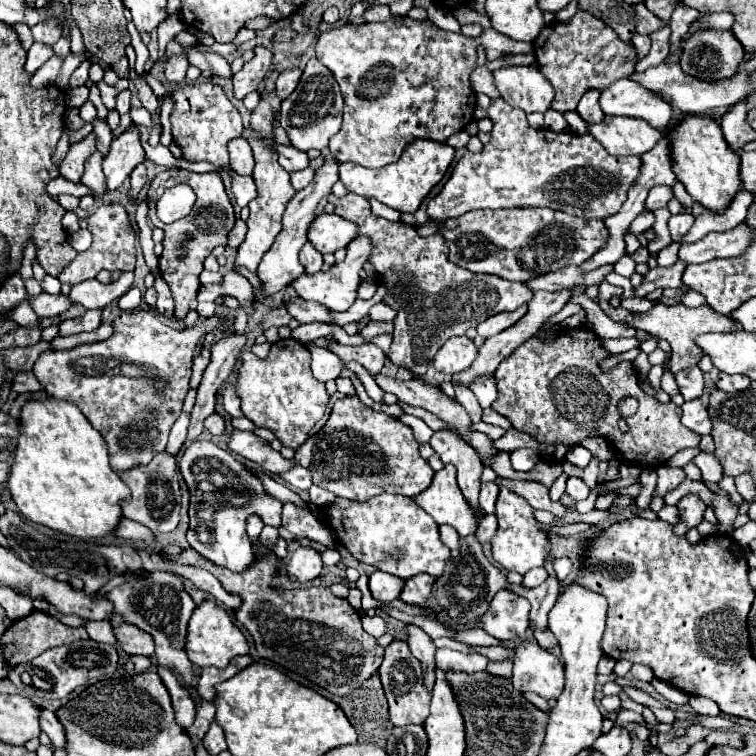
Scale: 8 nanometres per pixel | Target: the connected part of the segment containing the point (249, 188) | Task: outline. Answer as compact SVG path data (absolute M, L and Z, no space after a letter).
M230 174L232 176L232 194L236 198L236 204L240 208L248 206L256 198L256 186L250 176L240 176L240 174Z

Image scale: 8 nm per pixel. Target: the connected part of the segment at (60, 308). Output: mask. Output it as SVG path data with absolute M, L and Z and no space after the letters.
M42 292L36 300L28 298L28 302L32 304L34 312L42 318L44 316L58 316L74 304L74 300L68 294L48 294L48 292Z

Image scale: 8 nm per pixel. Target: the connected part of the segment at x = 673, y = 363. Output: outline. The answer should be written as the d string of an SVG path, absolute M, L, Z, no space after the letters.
M602 288L600 294L598 294L598 304L604 310L604 314L608 314L616 322L626 322L628 326L632 326L636 330L644 330L644 332L650 332L650 334L656 334L656 336L668 340L668 344L672 346L672 358L668 362L668 370L672 374L678 374L678 372L682 372L686 368L698 366L700 358L704 356L704 352L700 350L700 346L696 344L696 338L700 334L706 334L706 332L734 332L734 330L738 330L738 324L730 316L716 314L716 310L712 310L708 304L702 304L698 308L688 308L684 304L674 304L674 306L656 304L646 314L632 314L632 312L624 310L622 306L618 306L618 308L610 306L610 296L612 294L614 292L610 288Z

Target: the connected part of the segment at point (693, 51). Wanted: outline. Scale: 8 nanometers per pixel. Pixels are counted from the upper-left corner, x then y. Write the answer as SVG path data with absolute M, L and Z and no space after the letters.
M700 28L688 40L684 40L680 66L686 74L716 80L736 74L738 62L744 56L744 48L732 30Z

